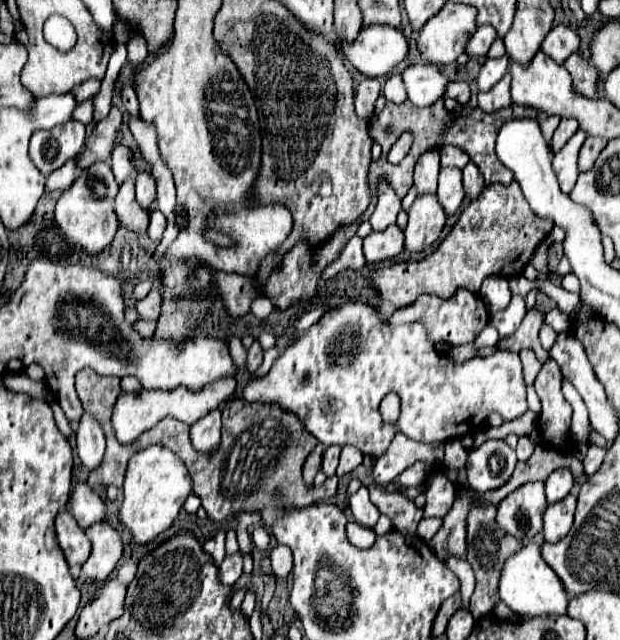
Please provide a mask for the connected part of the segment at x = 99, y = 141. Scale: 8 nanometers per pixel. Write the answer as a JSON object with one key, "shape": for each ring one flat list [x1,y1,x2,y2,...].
{"shape":[[111,106,111,112,105,120,101,120,93,134,89,136,87,144,85,144,85,152,81,154,77,166,79,168,89,168,95,162,109,162,109,156,115,148,115,138,121,130,121,122,123,122,123,114,117,106]]}

